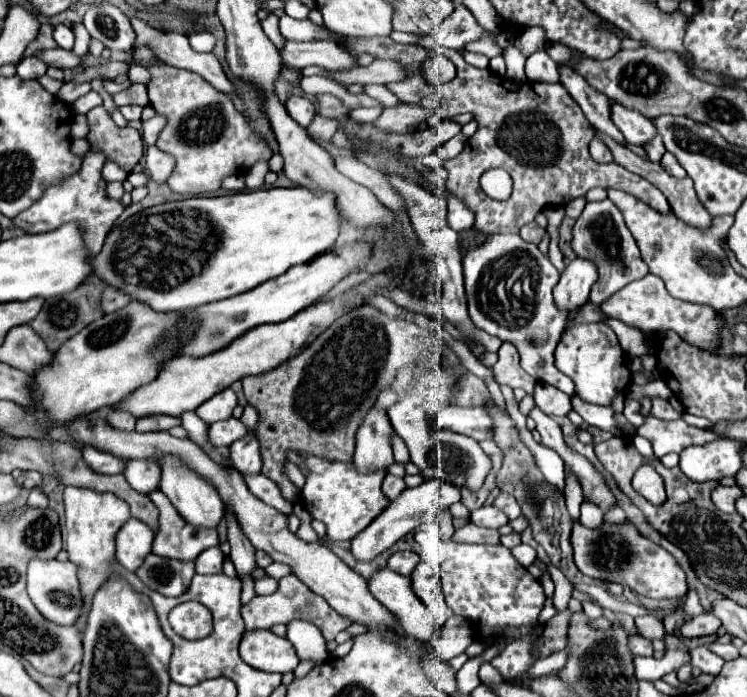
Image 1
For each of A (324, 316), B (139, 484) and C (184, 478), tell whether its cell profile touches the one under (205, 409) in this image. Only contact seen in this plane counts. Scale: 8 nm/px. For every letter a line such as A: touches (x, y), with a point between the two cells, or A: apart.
A: touches (210, 398)
B: apart
C: apart

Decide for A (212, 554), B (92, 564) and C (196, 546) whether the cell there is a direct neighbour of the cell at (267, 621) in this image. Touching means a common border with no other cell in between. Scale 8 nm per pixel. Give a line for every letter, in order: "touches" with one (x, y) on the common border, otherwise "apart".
A: apart
B: apart
C: apart

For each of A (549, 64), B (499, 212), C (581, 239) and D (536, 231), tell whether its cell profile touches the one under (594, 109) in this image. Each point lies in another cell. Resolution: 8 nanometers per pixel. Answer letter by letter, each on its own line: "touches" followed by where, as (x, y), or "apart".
A: touches (558, 73)
B: touches (576, 102)
C: apart
D: apart

